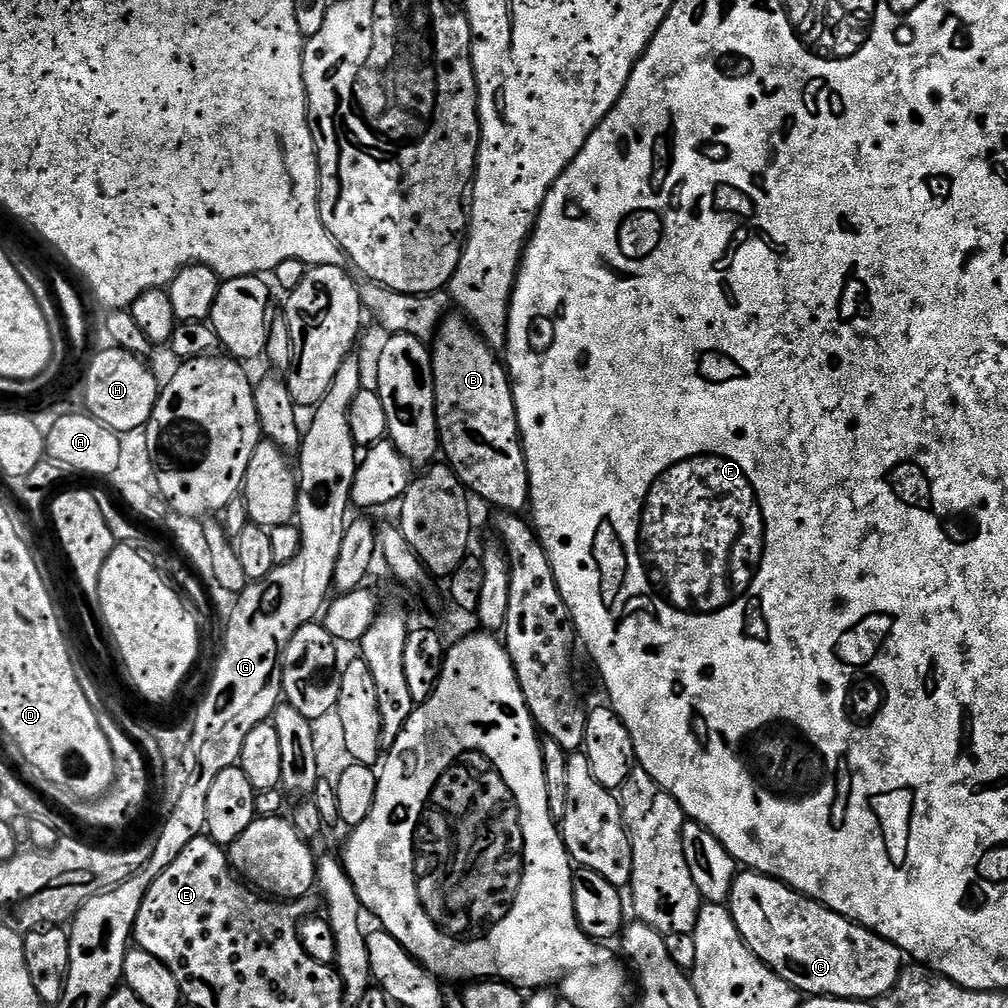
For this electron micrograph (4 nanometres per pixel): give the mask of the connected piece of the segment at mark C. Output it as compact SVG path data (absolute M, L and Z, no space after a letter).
M744 870L737 875L730 897L730 911L736 929L757 958L786 978L790 986L809 997L832 996L835 1000L875 1002L899 984L900 974L906 967L904 953L886 938L811 900L809 896L795 892L789 884L783 884L772 876L763 876L761 872Z

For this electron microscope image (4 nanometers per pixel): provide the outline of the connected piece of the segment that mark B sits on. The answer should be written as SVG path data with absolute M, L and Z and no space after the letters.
M452 315L440 321L430 344L443 459L473 497L481 496L500 512L523 513L530 504L528 467L520 444L512 382L505 365L496 361L497 353L480 337L476 325L463 315Z

